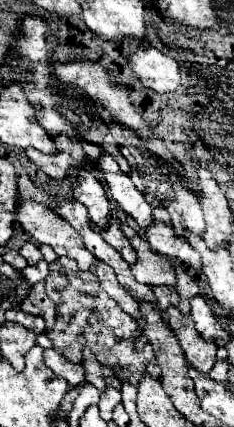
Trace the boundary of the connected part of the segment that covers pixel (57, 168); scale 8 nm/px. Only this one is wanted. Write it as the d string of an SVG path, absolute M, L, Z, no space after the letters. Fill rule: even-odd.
M63 134L53 136L58 154L54 157L34 148L27 148L28 158L35 163L38 169L55 180L63 180L71 174L71 169L95 166L94 160L83 152L79 141L72 141Z

